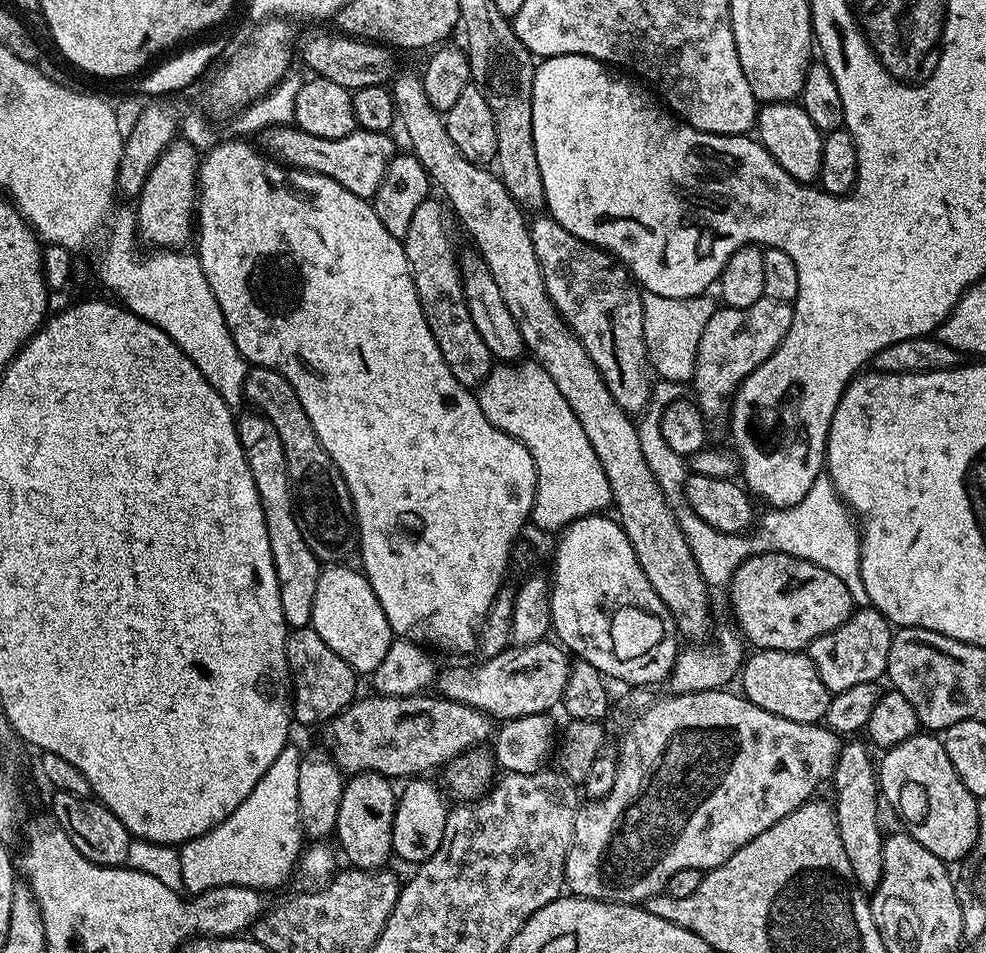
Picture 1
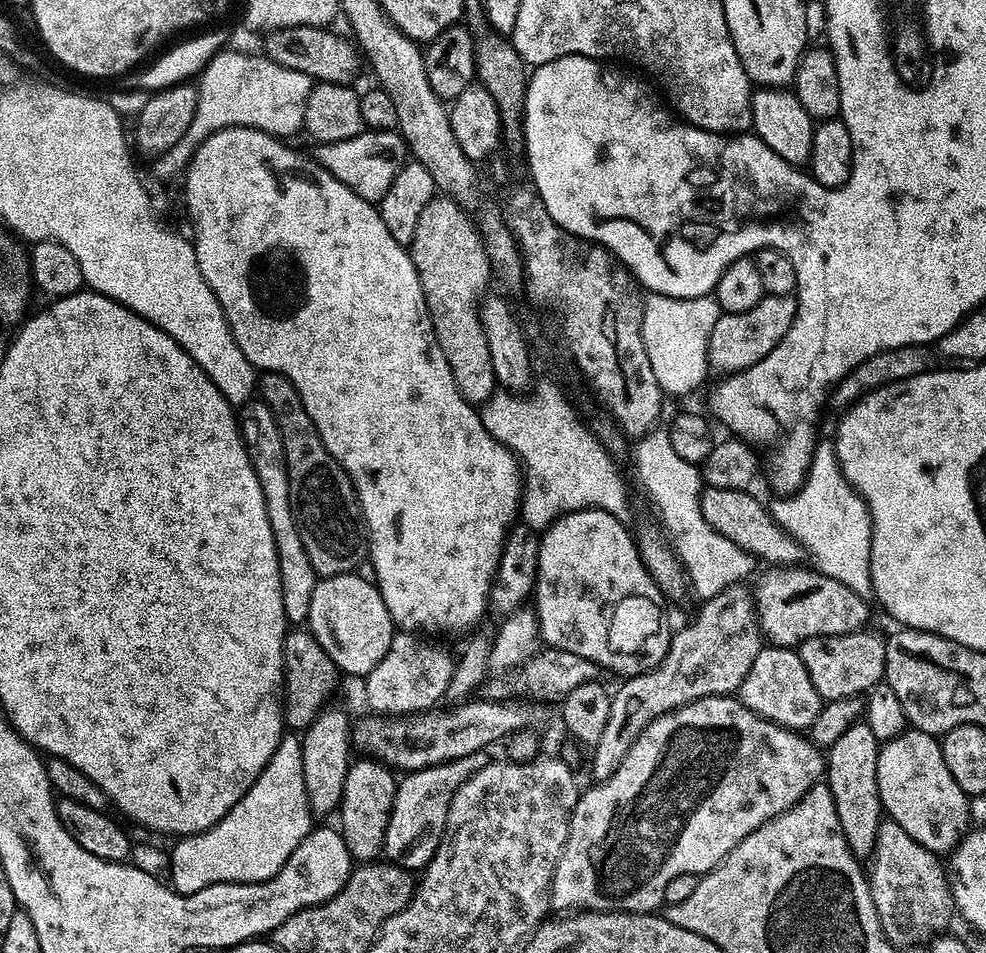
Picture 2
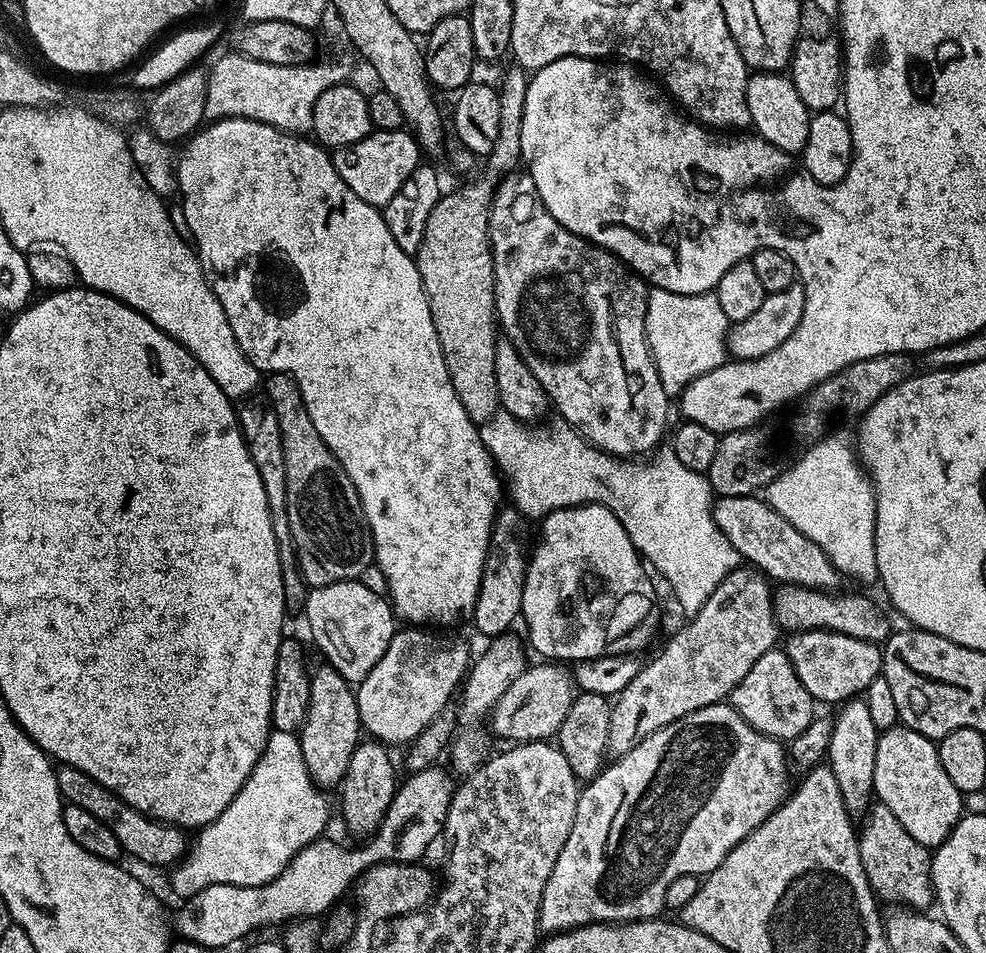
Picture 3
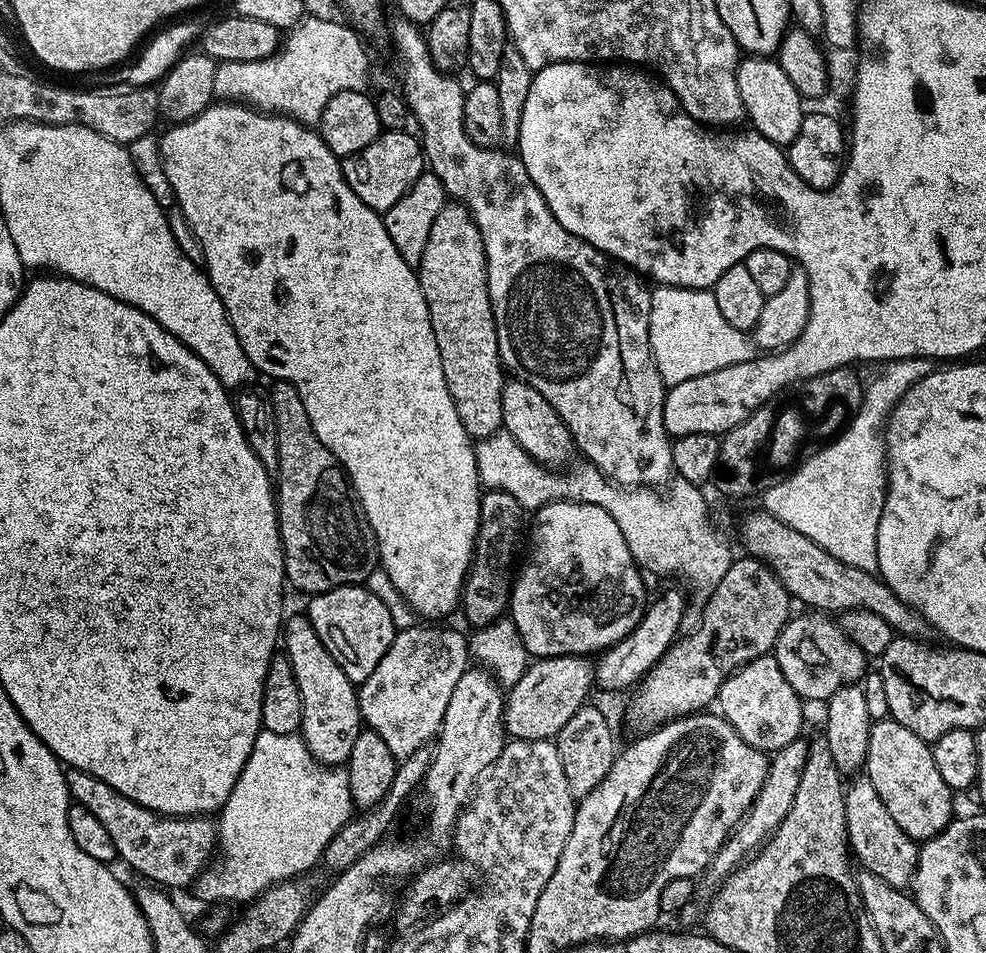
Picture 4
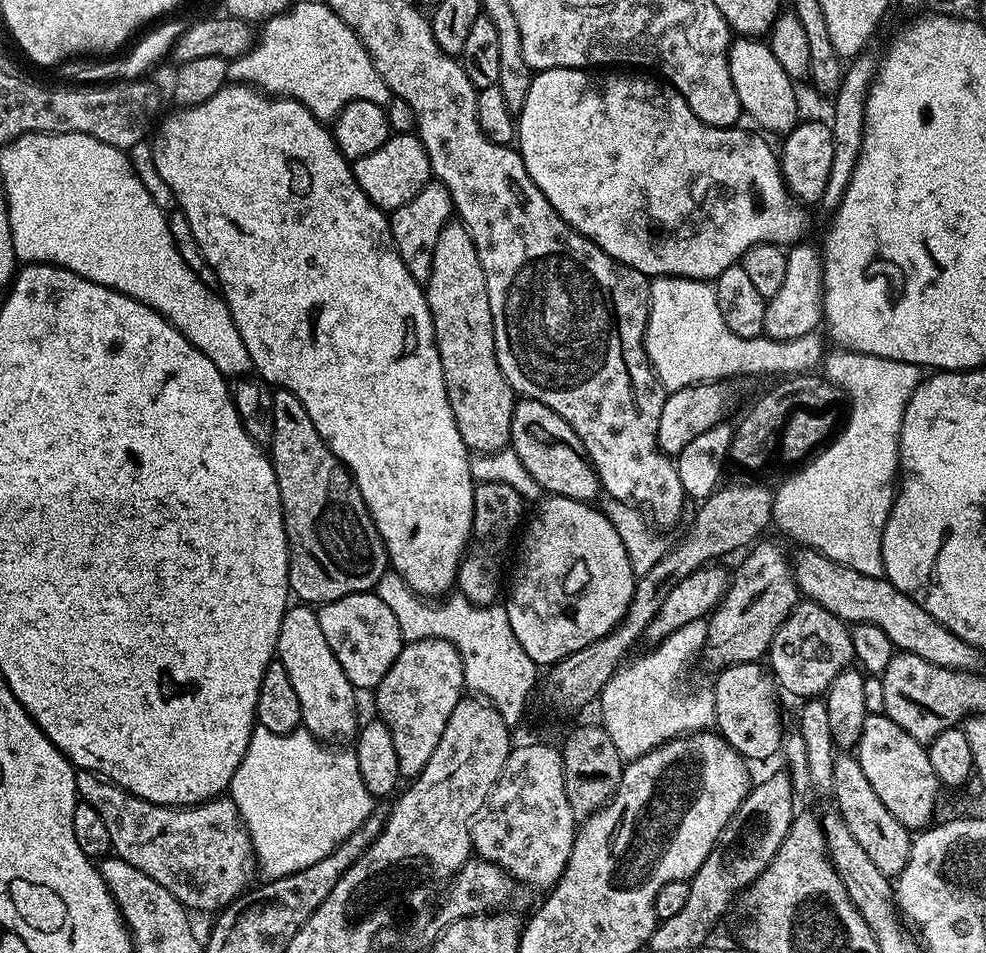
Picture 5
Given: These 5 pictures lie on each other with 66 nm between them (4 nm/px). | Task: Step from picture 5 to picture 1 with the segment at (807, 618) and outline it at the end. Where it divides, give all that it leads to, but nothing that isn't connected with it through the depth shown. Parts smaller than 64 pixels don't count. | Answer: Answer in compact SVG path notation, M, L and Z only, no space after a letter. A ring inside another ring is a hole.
M860 606L853 611L852 617L842 622L842 626L814 638L806 651L822 682L835 694L850 690L850 686L858 686L858 682L880 680L887 673L893 631L893 625L877 608Z

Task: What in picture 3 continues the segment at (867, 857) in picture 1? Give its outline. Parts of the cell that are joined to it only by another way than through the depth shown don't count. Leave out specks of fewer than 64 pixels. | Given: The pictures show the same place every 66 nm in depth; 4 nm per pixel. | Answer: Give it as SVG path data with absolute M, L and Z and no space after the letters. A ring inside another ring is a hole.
M863 699L845 701L833 717L830 746L826 757L829 768L834 772L838 788L842 791L843 804L849 815L863 815L871 805L873 793L874 761L877 754L877 738L880 729L874 726L870 710Z

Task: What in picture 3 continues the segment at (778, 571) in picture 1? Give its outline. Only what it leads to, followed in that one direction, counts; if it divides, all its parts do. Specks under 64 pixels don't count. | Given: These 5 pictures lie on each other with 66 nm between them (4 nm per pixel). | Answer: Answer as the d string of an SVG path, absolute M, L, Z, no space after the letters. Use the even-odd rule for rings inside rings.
M786 584L780 587L777 587L774 592L774 607L776 610L776 623L779 625L781 629L788 628L787 631L789 633L793 632L809 632L811 628L827 628L829 632L841 632L842 634L846 634L850 638L858 638L862 642L870 642L871 644L880 646L883 645L884 641L888 639L889 636L892 635L894 631L894 625L891 624L890 621L884 617L884 612L879 608L878 605L875 604L874 601L871 600L868 596L854 596L852 593L848 592L845 596L836 596L840 594L833 594L828 590L821 590L819 588L803 588L802 586L798 586L797 584Z

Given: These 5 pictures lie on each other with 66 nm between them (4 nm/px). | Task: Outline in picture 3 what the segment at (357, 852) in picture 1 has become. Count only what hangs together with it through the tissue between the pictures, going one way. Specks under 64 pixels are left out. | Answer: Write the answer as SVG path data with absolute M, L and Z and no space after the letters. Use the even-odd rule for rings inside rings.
M368 738L360 742L350 756L350 766L338 785L340 808L344 811L344 824L356 836L368 838L383 822L384 812L396 794L398 778L392 765L392 756L385 745Z

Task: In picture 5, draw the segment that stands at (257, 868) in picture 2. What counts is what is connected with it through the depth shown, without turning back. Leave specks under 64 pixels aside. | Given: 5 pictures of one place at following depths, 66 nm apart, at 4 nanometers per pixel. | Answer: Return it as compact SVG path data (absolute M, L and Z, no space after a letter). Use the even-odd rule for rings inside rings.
M259 726L253 728L250 746L232 779L230 799L236 803L236 809L240 811L240 816L244 819L244 828L252 843L252 851L256 854L259 871L265 872L268 880L277 880L294 874L298 870L306 870L306 866L314 866L314 862L322 862L322 858L326 858L339 844L346 842L346 838L350 838L350 834L354 834L354 830L358 830L358 826L362 826L362 822L366 822L366 818L372 813L374 797L370 790L366 790L366 782L362 782L355 751L351 747L346 747L348 746L333 746L331 743L312 736L307 730L297 730L290 734L274 734Z

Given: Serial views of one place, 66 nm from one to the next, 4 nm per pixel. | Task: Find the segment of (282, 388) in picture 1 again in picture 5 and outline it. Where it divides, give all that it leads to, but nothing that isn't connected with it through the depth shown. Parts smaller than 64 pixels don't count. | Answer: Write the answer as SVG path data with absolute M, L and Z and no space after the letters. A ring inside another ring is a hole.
M273 391L272 409L274 410L274 434L272 435L272 443L270 445L270 459L272 461L272 469L276 475L276 481L278 482L278 494L280 495L282 510L284 511L284 529L288 539L288 586L291 595L297 601L309 606L319 606L334 602L338 598L346 598L350 594L373 591L382 578L382 574L389 571L388 551L384 545L384 540L378 534L378 526L374 526L374 518L370 514L370 510L366 506L366 502L362 498L355 480L352 479L352 473L341 464L339 458L326 446L326 442L318 434L314 422L310 422L310 414L306 414L306 406L293 392Z

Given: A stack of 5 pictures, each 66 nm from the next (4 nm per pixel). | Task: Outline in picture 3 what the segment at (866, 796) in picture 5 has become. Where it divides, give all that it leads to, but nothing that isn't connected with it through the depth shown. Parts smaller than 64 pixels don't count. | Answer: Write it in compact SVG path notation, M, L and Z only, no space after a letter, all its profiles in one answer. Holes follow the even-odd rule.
M873 803L862 821L864 825L858 828L860 857L873 893L881 901L893 900L891 903L896 906L907 906L913 910L927 909L927 904L931 905L934 900L929 849L914 842L914 838L906 834L906 826L902 826L902 822L898 822L898 818L894 818L894 814L890 814L884 804Z

